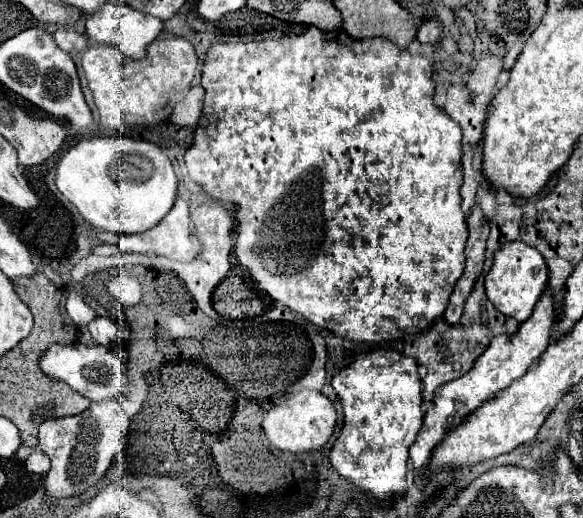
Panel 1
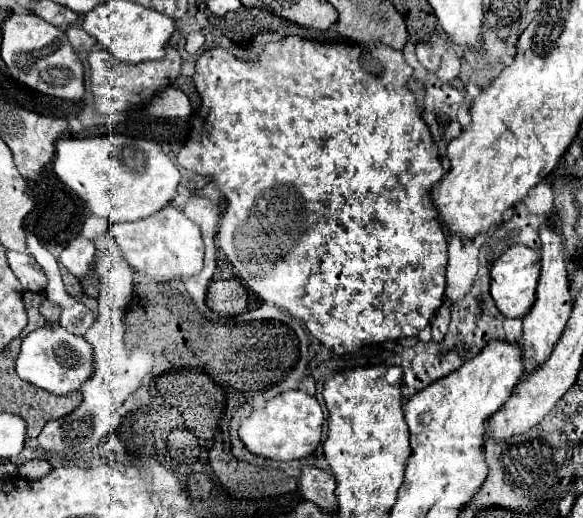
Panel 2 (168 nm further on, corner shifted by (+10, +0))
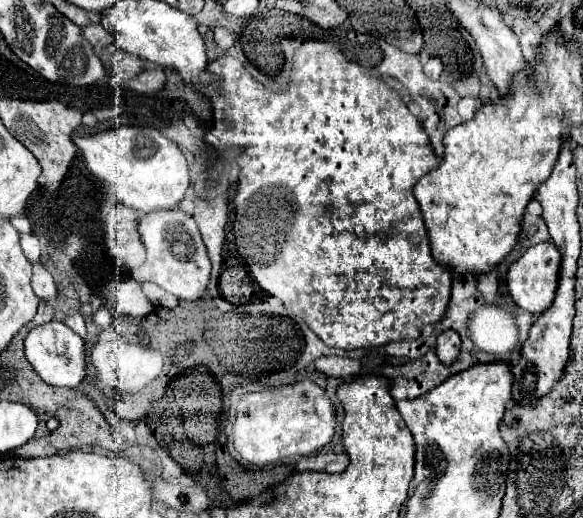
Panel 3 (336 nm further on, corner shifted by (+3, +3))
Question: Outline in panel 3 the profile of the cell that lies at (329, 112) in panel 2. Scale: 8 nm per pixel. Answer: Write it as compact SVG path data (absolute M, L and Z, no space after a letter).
M304 41L304 43L300 45L300 49L298 49L296 55L294 55L292 85L290 85L284 93L272 93L272 91L264 89L258 81L254 81L254 77L244 69L244 65L242 65L238 59L230 57L230 55L222 55L222 57L218 57L216 61L212 61L210 67L208 67L208 71L214 71L214 73L222 75L222 81L220 81L216 87L214 87L214 85L208 87L208 91L206 91L206 97L210 97L212 107L214 107L214 127L206 133L204 139L206 139L214 149L218 149L218 151L226 151L226 149L234 149L234 147L242 149L242 153L238 155L240 179L238 179L238 189L236 189L236 195L234 195L234 209L236 209L236 217L234 217L234 233L236 233L236 247L238 247L238 253L240 253L242 259L246 261L246 265L248 265L248 269L250 269L250 275L260 283L260 287L266 289L270 295L278 297L278 299L284 303L284 307L286 307L288 311L292 311L292 313L296 313L298 317L302 317L304 323L306 323L306 325L308 325L308 327L310 327L310 329L312 329L312 331L314 331L314 333L316 333L328 347L338 347L338 349L360 349L360 347L368 347L368 349L370 349L370 347L380 347L380 345L386 345L386 343L392 343L392 341L418 339L420 333L422 333L422 327L424 327L424 325L434 325L434 323L438 323L438 321L442 319L442 315L446 313L446 307L448 307L448 301L450 301L452 275L450 275L450 271L444 271L442 265L436 265L436 261L432 261L432 253L430 253L430 245L428 245L428 239L426 239L424 221L422 221L422 217L420 217L420 209L418 209L416 199L414 199L414 195L412 195L412 187L414 187L414 183L416 183L422 175L426 175L428 171L432 171L434 167L438 167L438 159L436 159L436 155L434 155L434 151L432 151L432 147L430 147L430 139L428 139L426 131L420 127L418 119L408 111L408 107L400 101L398 93L392 91L386 83L382 83L382 81L374 75L374 69L368 69L368 67L362 67L362 65L358 65L358 63L350 63L350 61L346 61L344 55L342 55L336 47L332 47L330 43L324 43L324 41Z

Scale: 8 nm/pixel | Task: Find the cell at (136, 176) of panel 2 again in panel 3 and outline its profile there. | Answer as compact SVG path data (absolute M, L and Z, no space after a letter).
M122 125L90 137L78 137L76 145L86 167L96 177L104 179L124 205L144 215L160 209L174 209L190 185L184 153L154 127Z

